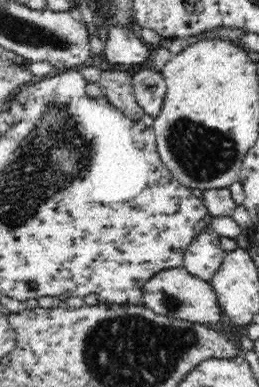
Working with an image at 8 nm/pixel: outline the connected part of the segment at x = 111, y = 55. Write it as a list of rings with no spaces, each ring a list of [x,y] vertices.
[[[111,25],[104,43],[104,58],[114,66],[142,64],[149,59],[150,46],[140,39],[137,29]]]

